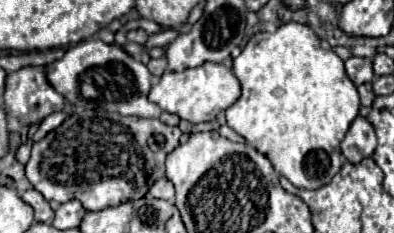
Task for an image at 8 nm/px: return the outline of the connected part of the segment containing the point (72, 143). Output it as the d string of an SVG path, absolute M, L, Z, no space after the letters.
M82 110L82 112L74 112L72 116L68 116L56 130L52 130L52 132L48 132L42 140L38 140L38 142L34 142L34 146L32 146L32 156L30 156L30 160L28 160L28 164L26 164L26 178L30 180L30 184L50 202L50 200L56 200L56 202L60 202L60 204L64 204L64 202L68 202L68 200L80 200L82 202L82 206L86 208L86 210L102 210L102 208L110 208L110 206L118 206L118 204L122 204L122 202L128 202L128 200L140 200L142 196L146 196L146 192L148 192L148 188L158 180L158 178L162 178L164 176L164 160L166 160L166 156L178 146L178 140L180 140L180 136L182 136L182 132L180 132L180 128L178 126L166 126L166 124L162 124L160 120L156 120L156 118L140 118L140 116L122 116L122 114L116 114L116 112L106 112L106 110Z

